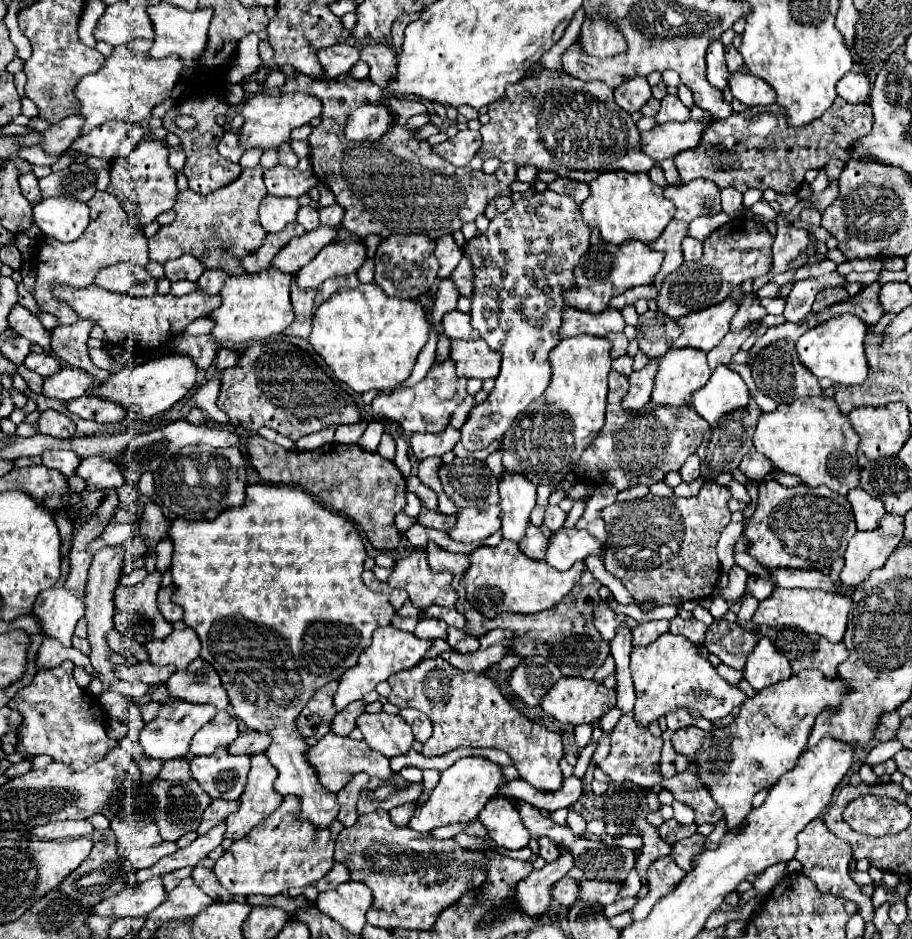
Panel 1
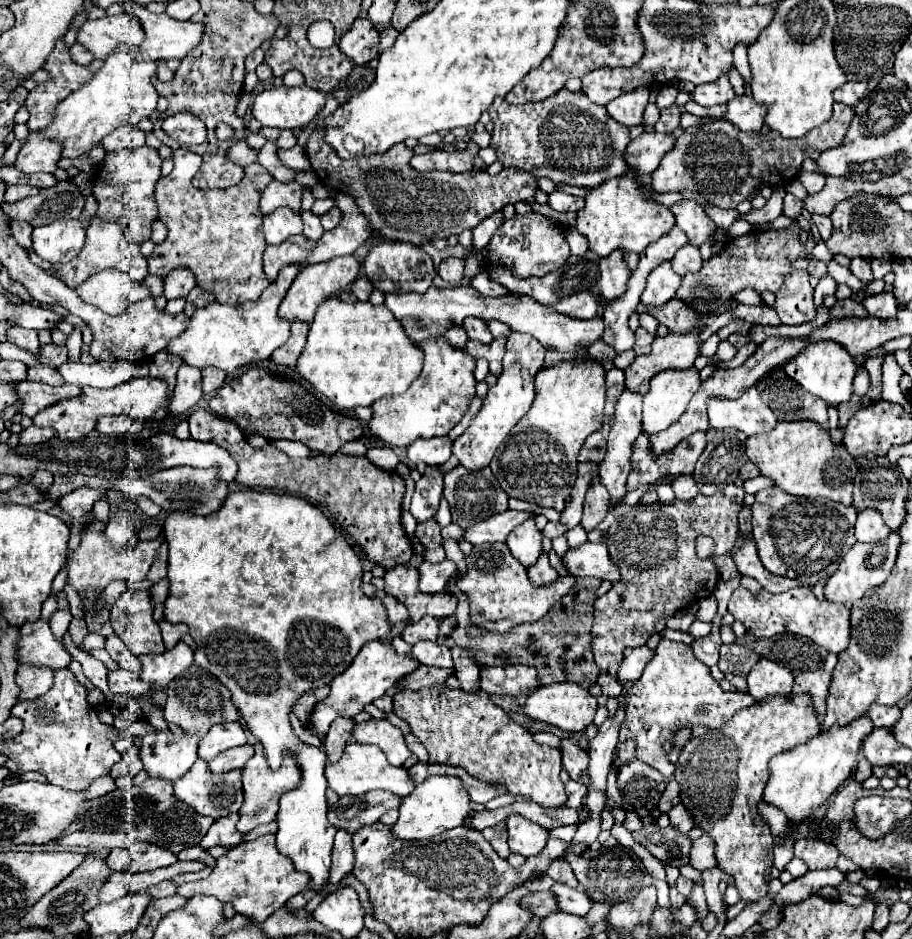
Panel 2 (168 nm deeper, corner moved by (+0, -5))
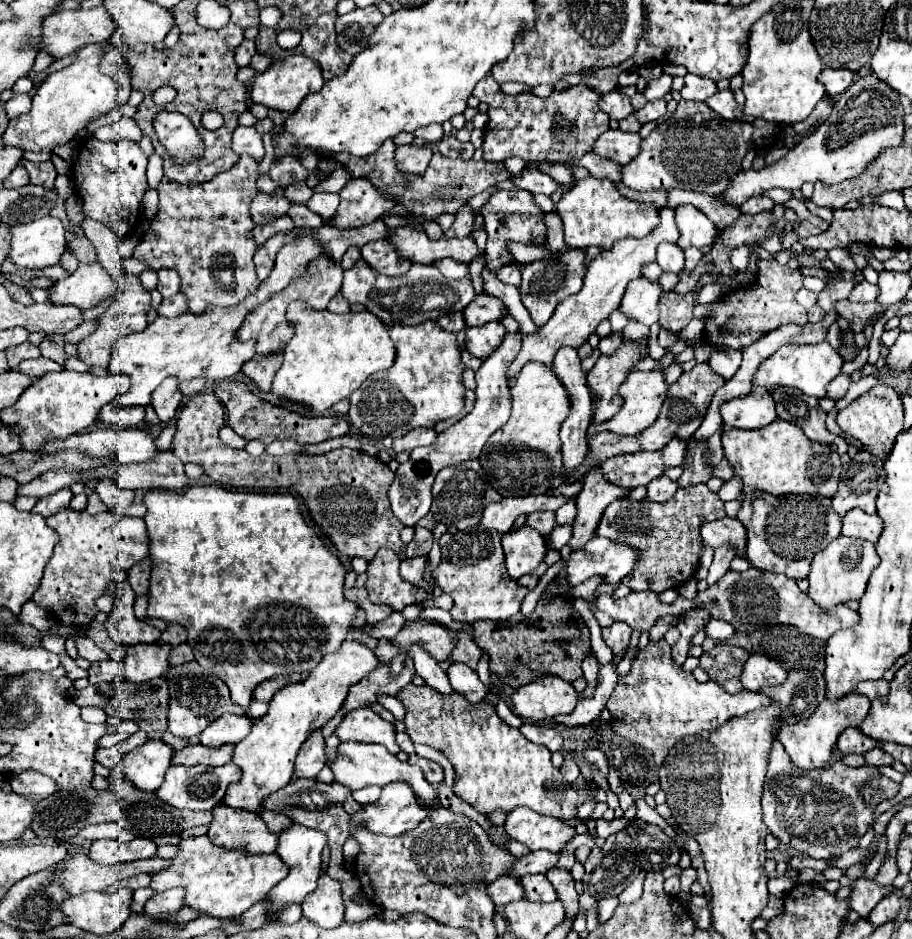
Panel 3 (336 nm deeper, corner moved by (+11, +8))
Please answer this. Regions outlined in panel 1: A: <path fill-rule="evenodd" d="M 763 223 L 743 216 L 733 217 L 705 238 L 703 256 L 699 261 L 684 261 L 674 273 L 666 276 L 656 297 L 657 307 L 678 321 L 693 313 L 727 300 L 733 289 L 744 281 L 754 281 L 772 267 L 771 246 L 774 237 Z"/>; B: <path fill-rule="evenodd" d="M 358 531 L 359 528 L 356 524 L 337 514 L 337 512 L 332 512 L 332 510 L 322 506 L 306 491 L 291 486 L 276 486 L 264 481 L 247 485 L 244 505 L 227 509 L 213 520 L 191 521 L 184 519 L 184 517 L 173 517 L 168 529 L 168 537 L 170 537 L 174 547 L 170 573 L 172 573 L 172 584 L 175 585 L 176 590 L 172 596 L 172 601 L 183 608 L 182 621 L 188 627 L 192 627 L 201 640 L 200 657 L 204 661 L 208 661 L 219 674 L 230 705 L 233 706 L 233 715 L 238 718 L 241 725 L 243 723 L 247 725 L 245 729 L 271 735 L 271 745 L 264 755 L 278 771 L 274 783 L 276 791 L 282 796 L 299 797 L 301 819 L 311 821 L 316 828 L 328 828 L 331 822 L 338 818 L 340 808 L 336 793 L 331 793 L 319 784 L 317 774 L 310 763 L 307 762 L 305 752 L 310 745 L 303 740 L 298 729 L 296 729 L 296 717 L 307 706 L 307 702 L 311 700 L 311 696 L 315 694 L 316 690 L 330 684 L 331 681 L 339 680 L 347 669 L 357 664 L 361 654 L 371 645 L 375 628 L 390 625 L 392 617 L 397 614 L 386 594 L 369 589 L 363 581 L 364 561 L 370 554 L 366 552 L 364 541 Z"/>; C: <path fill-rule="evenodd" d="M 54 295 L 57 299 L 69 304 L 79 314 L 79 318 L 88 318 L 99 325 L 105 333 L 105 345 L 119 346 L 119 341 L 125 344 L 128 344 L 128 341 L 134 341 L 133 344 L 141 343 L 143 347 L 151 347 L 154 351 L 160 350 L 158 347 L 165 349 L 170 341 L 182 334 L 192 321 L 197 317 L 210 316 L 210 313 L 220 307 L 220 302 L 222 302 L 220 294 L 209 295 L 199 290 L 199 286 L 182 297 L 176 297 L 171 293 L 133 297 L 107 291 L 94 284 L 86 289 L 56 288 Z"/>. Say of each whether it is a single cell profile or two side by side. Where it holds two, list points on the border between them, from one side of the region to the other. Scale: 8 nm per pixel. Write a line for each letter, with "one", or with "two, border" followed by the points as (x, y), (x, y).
A: one
B: one
C: one

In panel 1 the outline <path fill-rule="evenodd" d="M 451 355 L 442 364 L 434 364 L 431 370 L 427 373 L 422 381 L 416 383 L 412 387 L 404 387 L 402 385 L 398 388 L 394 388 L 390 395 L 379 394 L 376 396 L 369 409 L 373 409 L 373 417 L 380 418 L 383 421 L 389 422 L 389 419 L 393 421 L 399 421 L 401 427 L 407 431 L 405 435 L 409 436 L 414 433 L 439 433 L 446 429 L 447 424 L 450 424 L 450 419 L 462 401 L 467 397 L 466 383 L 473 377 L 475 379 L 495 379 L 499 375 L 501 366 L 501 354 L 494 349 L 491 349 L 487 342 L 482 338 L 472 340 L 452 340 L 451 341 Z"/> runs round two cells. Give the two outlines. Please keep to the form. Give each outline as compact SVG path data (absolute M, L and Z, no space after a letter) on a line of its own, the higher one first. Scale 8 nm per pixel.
M482 338L452 340L449 360L454 362L456 376L472 379L495 379L499 375L501 354Z
M449 359L444 361L442 364L434 364L431 370L427 373L427 376L425 376L422 381L419 381L419 383L416 383L416 385L406 388L400 385L398 388L394 388L390 395L379 394L379 396L376 396L372 404L369 406L369 409L373 409L373 413L375 413L371 415L386 422L389 422L389 419L399 421L399 423L401 423L401 427L407 431L405 433L407 436L418 432L443 432L443 430L446 429L447 424L450 424L450 419L455 411L455 408L461 405L462 401L464 401L465 397L467 397L467 391L465 388L468 380L466 378L456 376L454 371L454 362L451 362Z

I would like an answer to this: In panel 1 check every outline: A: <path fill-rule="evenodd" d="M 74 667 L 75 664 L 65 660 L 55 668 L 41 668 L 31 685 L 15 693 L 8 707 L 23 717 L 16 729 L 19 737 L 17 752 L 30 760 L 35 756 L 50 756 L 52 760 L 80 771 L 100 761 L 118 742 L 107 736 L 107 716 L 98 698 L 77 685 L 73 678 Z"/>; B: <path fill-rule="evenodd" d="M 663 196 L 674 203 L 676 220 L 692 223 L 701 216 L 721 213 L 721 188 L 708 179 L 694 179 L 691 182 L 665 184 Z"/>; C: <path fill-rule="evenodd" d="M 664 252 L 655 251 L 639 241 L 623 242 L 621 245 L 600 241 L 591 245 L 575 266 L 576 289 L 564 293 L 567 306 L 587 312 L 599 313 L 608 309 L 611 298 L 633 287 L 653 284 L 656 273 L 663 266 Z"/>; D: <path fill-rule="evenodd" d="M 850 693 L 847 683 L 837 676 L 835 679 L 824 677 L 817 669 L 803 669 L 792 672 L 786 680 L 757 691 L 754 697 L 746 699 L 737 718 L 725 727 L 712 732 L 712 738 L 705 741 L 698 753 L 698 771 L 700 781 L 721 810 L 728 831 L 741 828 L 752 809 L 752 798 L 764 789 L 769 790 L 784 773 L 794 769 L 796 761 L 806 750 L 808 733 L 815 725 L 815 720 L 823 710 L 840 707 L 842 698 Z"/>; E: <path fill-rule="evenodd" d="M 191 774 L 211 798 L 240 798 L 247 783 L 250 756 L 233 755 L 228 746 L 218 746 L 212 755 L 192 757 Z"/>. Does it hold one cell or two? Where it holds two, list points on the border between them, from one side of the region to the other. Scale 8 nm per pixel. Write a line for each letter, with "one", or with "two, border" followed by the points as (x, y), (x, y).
A: one
B: one
C: one
D: one
E: one

